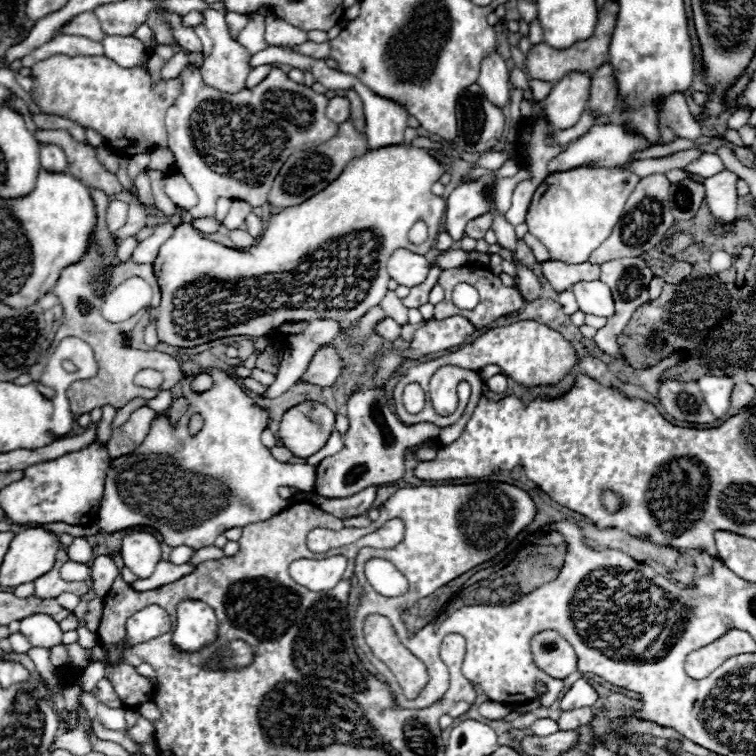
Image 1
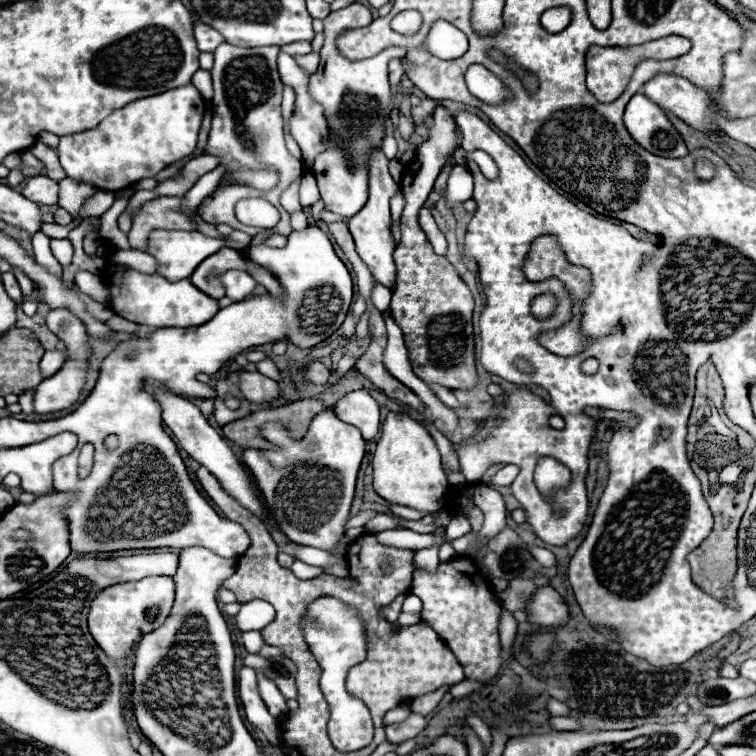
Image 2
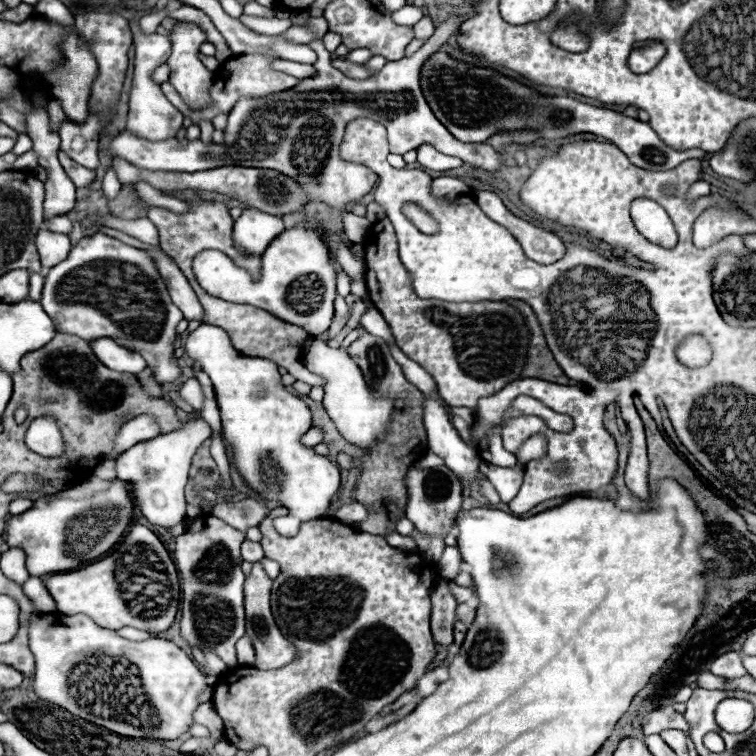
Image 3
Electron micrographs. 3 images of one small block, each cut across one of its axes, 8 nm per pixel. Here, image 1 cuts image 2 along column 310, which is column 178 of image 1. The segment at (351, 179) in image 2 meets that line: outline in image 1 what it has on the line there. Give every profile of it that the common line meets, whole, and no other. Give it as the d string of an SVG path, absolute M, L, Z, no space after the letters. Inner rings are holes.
M144 54L144 64L122 68L106 56L54 56L32 66L32 102L48 116L68 118L82 128L96 130L104 145L116 154L134 156L150 152L150 144L168 146L168 132L164 124L166 110L182 92L182 80L160 80L152 84L148 74L148 58ZM146 142L146 148L140 146ZM129 144L129 147L128 147Z

